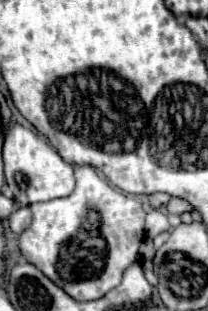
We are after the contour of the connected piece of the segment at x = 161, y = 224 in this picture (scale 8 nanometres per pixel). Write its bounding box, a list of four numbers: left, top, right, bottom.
[146,209,170,237]

